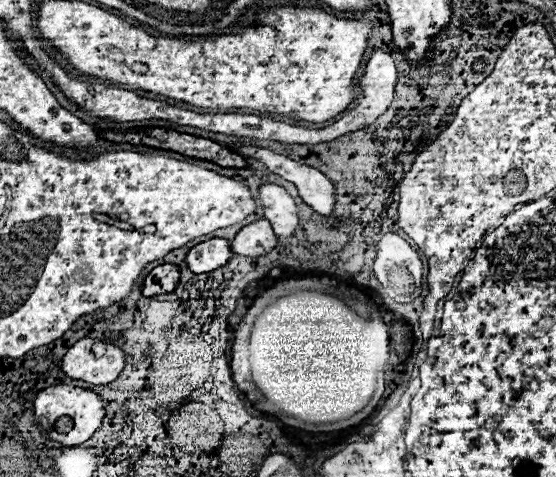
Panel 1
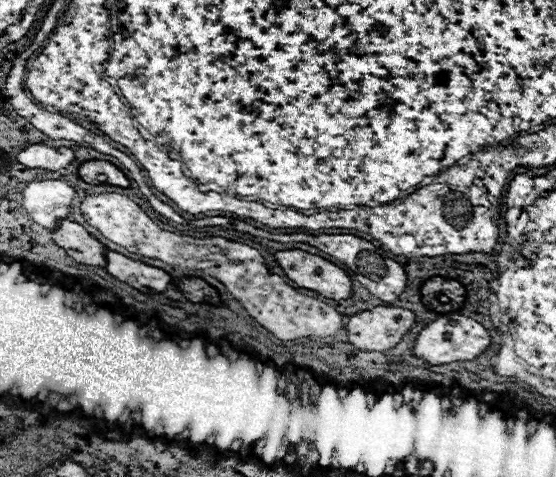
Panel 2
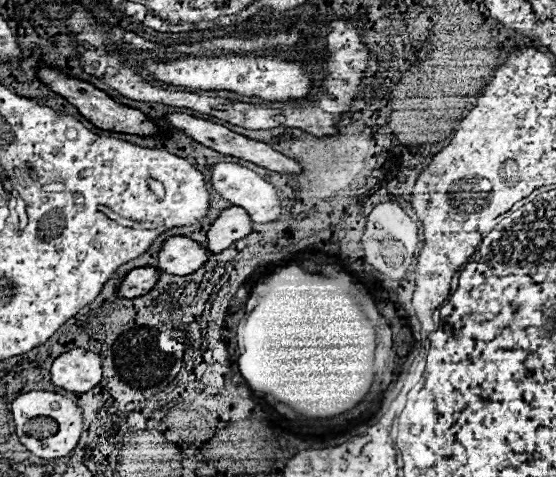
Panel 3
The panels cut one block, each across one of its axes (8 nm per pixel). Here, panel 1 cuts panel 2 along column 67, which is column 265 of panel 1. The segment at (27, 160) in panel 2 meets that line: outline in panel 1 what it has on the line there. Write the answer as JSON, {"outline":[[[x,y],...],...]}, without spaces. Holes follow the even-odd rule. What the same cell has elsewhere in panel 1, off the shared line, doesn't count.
{"outline":[[[228,146],[232,152],[242,154],[244,158],[254,158],[258,162],[262,162],[272,174],[282,176],[284,180],[292,182],[298,192],[300,198],[312,206],[318,214],[328,216],[332,212],[334,206],[334,186],[332,182],[326,184],[326,176],[322,172],[318,172],[316,168],[310,168],[306,164],[294,162],[282,154],[276,154],[268,148],[258,148],[258,146]]]}

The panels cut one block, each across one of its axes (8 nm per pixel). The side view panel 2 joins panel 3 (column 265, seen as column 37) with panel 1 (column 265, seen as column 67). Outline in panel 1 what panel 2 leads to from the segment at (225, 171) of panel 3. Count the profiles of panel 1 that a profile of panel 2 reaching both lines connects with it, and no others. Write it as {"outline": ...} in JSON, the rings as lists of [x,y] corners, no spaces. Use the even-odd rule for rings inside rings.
{"outline":[[[262,184],[258,188],[258,196],[262,200],[264,218],[270,222],[274,234],[292,236],[298,226],[298,214],[292,196],[276,184]]]}

